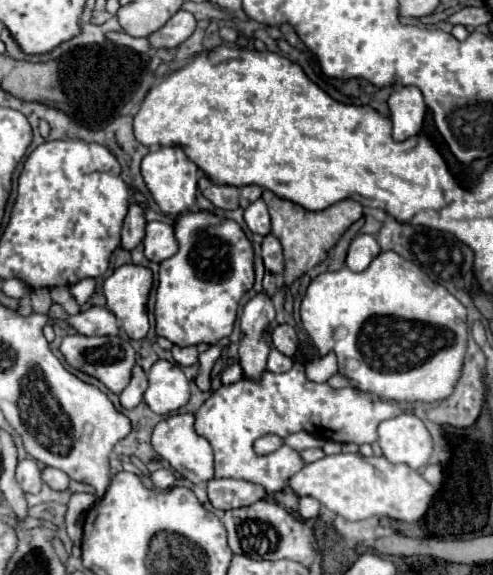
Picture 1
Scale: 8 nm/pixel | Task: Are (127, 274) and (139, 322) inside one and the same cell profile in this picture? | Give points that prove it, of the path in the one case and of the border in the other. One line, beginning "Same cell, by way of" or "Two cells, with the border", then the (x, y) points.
Same cell, by way of (135, 271)

